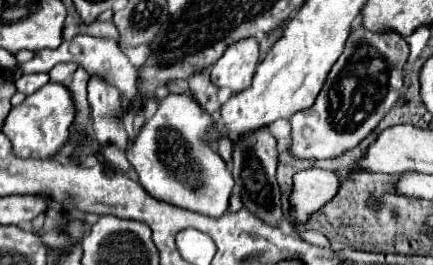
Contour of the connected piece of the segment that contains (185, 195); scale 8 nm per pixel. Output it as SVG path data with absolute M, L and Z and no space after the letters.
M191 93L167 95L159 99L157 113L139 131L133 149L127 151L127 159L135 167L139 183L147 193L161 201L171 201L171 205L179 199L183 209L220 217L229 207L233 177L219 153L203 149L203 141L199 141L199 137L203 137L203 129L207 129L207 125L211 125L211 117L191 101Z

